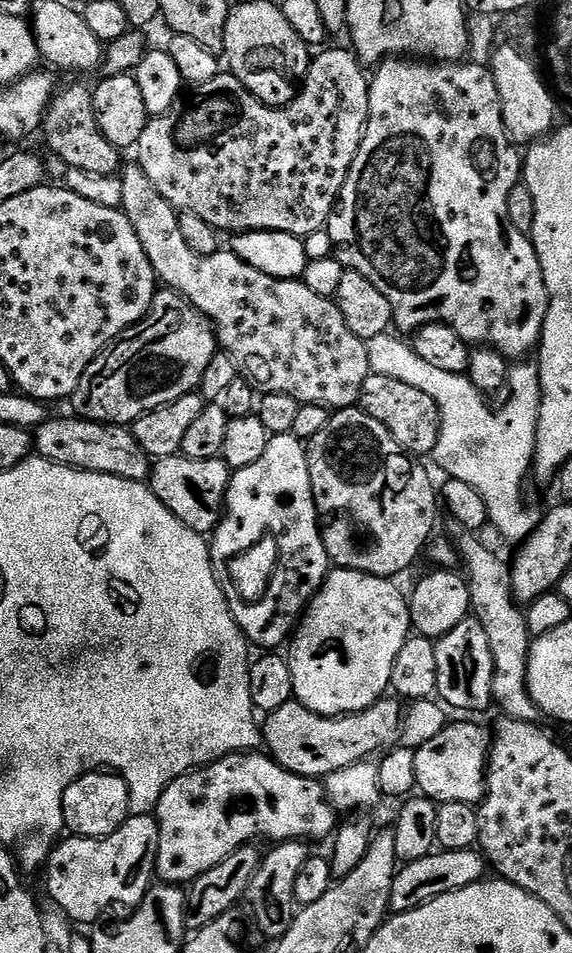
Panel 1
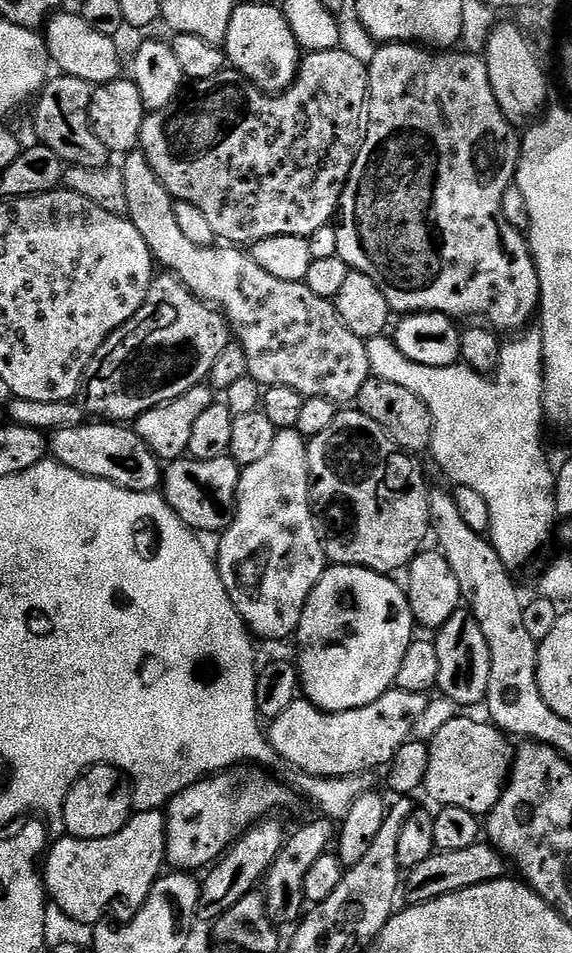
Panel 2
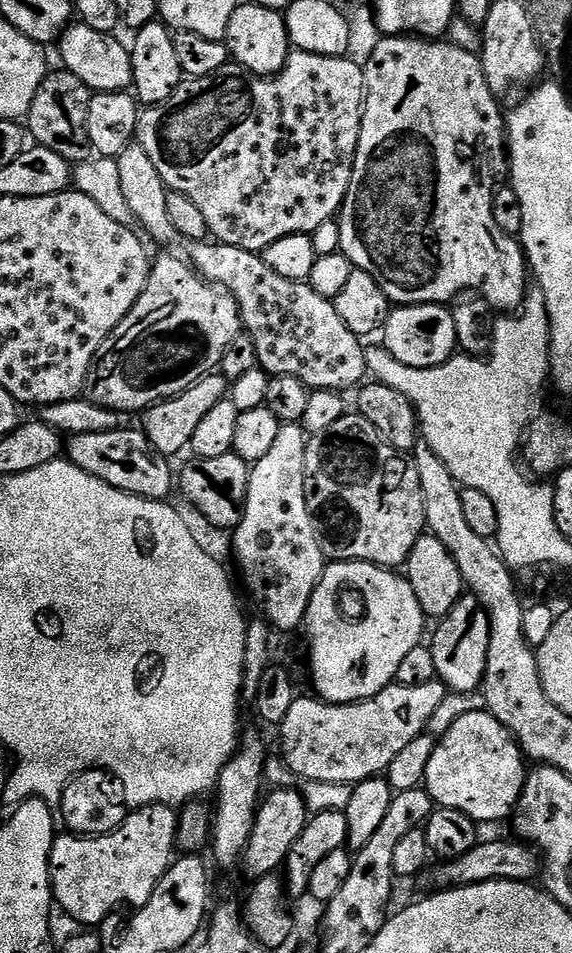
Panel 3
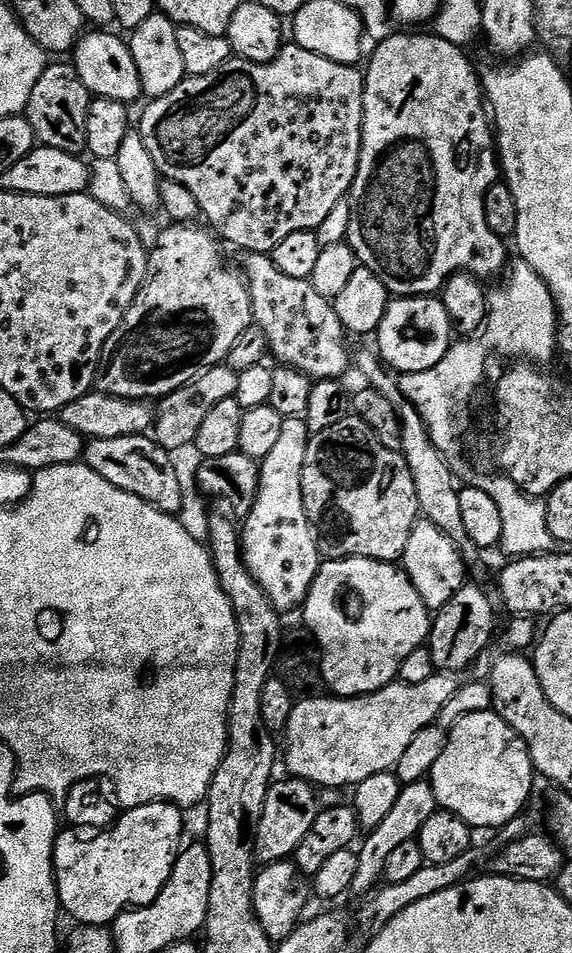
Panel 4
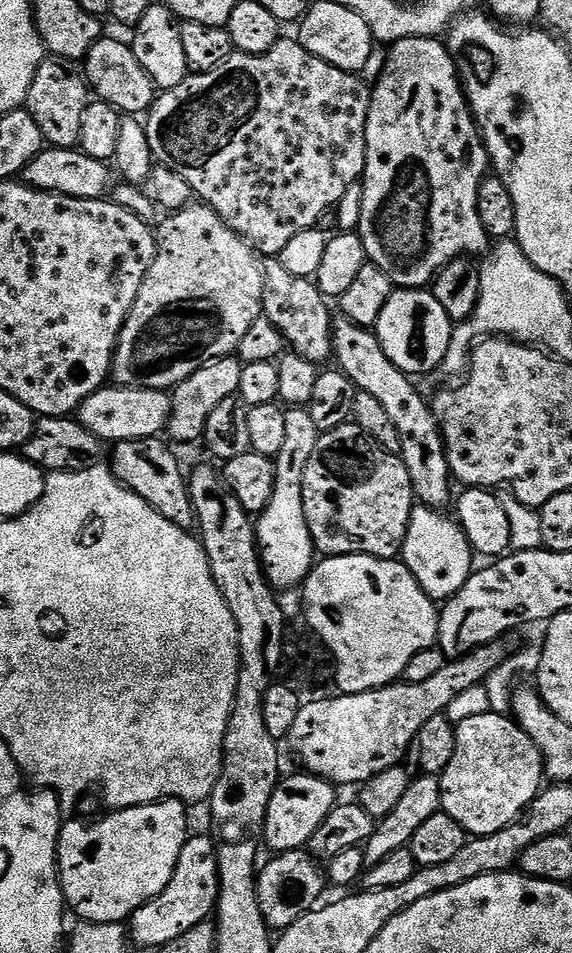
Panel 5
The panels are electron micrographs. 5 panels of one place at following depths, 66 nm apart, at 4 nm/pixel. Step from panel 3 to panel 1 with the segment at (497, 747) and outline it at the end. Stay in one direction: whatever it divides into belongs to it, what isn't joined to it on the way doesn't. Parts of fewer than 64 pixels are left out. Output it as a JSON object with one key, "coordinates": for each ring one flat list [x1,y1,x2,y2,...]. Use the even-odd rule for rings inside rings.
{"coordinates":[[448,722,434,738,415,749,414,774,419,795,437,805,446,802,479,805,484,798,484,777,488,774,489,747,489,733,484,733,478,725]]}

